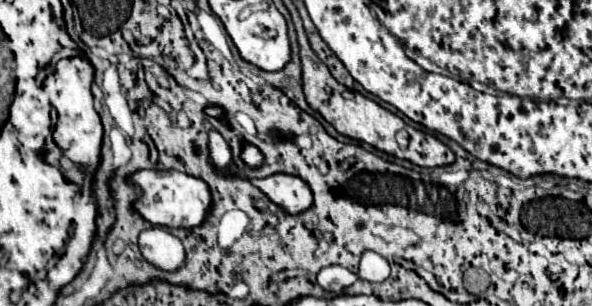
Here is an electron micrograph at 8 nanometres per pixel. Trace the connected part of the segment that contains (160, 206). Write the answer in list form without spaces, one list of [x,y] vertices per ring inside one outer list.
[[[136,170],[128,176],[128,182],[136,188],[142,188],[142,198],[132,202],[132,210],[150,224],[168,228],[194,228],[206,218],[210,206],[210,190],[202,180],[194,176],[182,174],[178,170]]]

